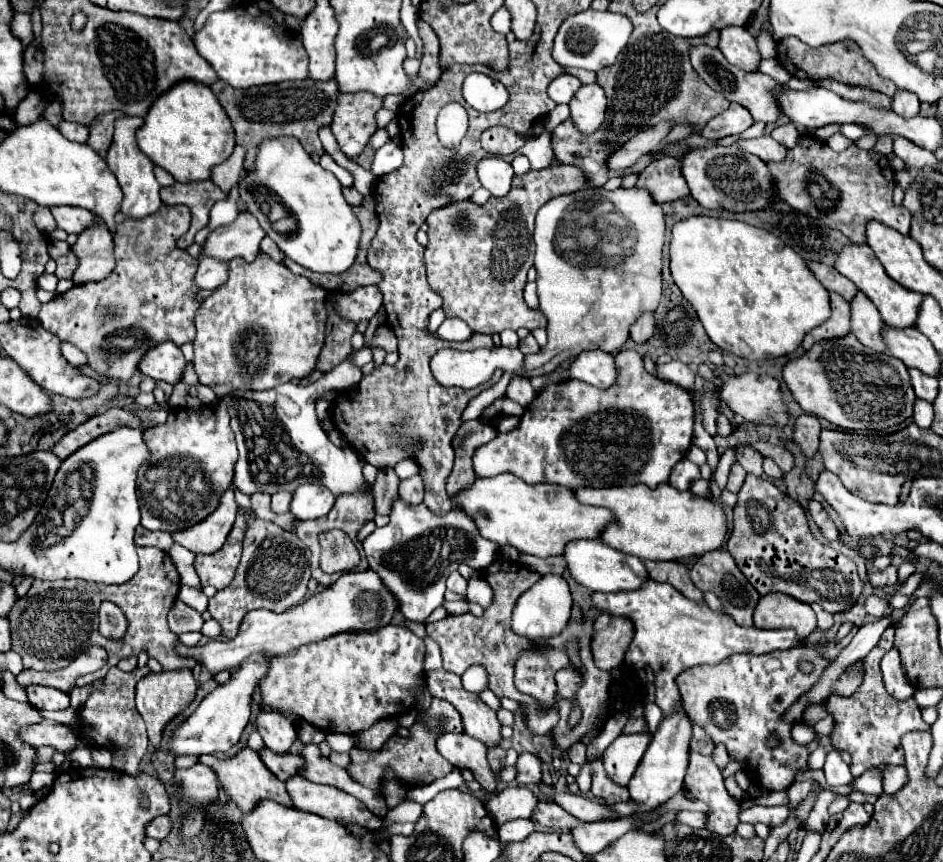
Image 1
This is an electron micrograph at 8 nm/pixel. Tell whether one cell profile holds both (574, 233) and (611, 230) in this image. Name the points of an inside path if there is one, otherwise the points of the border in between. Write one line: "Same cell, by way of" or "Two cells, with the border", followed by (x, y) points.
Same cell, by way of (592, 238)

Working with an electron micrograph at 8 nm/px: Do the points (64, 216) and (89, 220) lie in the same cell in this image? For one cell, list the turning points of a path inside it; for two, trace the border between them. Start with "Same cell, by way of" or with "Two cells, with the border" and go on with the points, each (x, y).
Same cell, by way of (84, 215)

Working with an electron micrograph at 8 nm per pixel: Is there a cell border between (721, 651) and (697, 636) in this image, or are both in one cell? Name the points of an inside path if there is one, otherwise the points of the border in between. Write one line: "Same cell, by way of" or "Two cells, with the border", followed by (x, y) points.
Same cell, by way of (709, 643)

